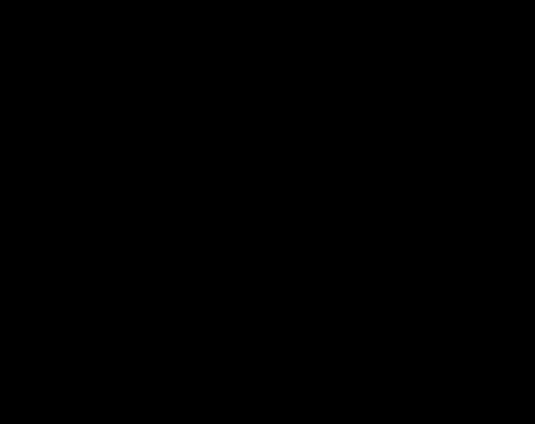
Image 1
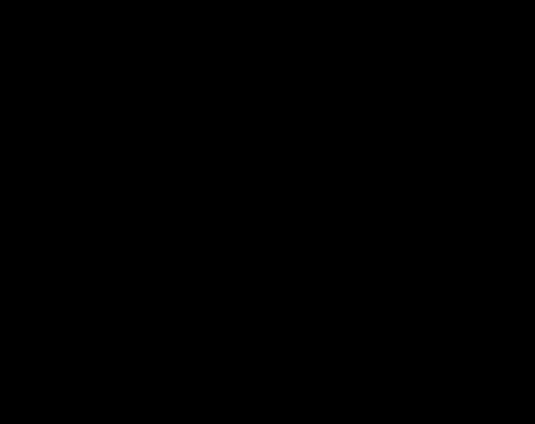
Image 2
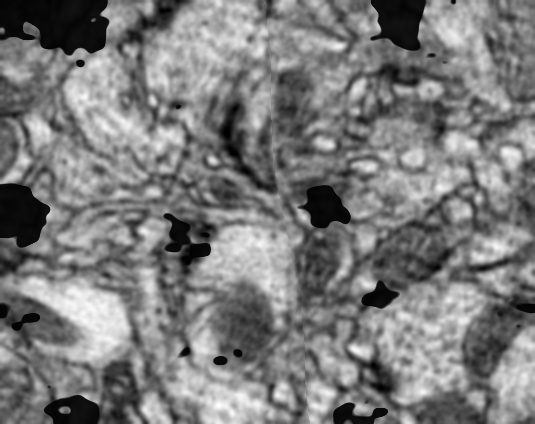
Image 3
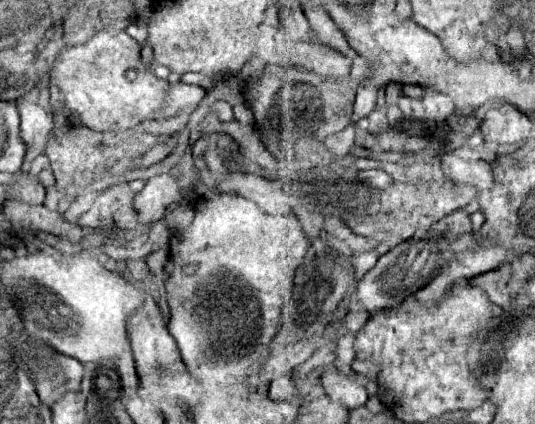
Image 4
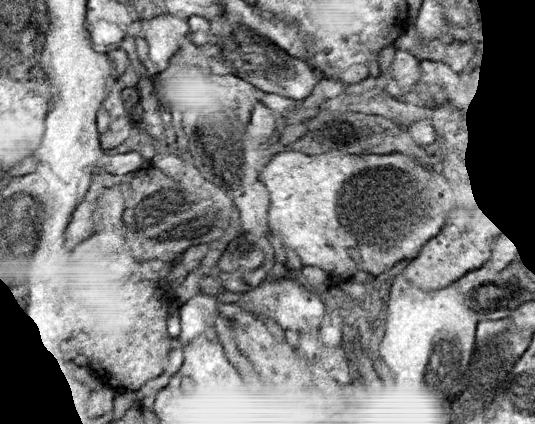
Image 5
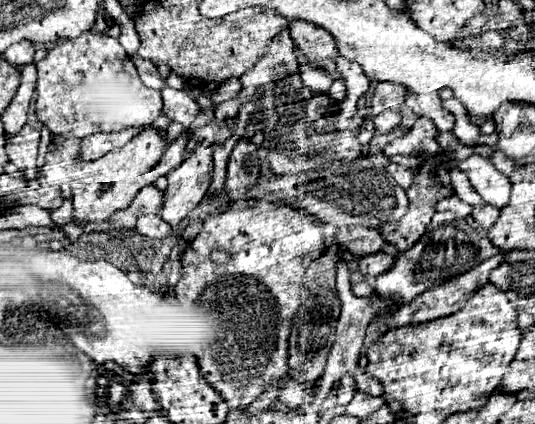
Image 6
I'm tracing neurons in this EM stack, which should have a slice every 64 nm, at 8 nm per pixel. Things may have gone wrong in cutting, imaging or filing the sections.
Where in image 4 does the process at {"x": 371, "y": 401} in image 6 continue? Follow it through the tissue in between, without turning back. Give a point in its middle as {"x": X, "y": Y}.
{"x": 342, "y": 388}

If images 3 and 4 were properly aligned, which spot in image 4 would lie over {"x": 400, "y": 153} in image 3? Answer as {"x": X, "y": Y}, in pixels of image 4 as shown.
{"x": 407, "y": 169}

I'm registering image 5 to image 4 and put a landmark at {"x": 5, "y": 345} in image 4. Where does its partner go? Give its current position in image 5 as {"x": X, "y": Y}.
{"x": 490, "y": 399}

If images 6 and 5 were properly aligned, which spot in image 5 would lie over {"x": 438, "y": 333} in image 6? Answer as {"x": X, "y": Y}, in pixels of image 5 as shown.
{"x": 317, "y": 22}

